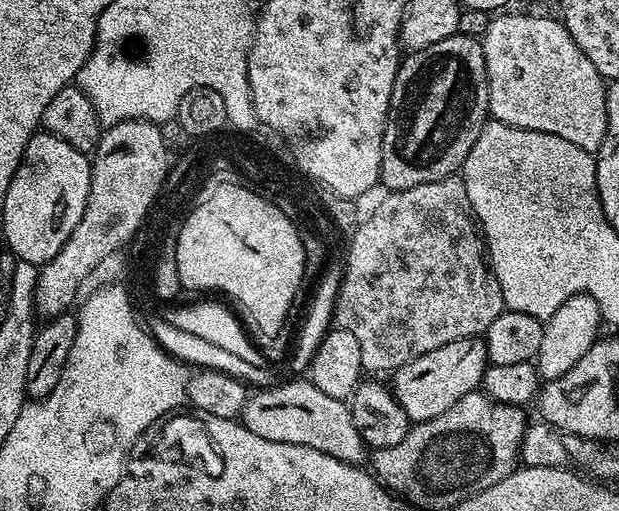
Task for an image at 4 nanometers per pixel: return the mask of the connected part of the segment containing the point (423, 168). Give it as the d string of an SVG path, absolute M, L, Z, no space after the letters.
M457 33L442 41L434 41L434 45L426 49L405 54L396 70L388 120L384 126L380 183L393 192L414 189L414 185L442 181L457 174L463 168L470 149L474 149L474 141L478 141L478 133L482 133L489 118L487 65L479 38Z

